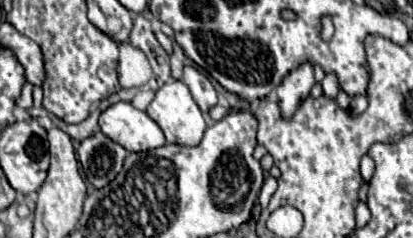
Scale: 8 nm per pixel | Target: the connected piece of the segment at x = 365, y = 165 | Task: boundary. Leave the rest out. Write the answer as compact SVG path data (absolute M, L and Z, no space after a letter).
M364 155L360 162L360 173L364 182L370 181L373 176L374 169L374 161L368 155Z

